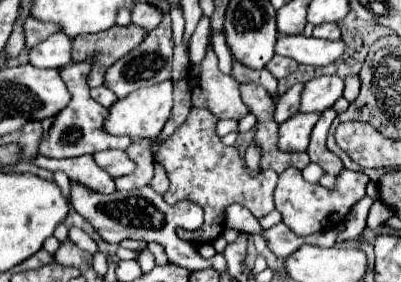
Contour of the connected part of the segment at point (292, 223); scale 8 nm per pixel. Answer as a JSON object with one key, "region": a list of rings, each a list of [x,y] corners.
{"region":[[[289,167],[279,175],[279,183],[275,187],[275,209],[283,215],[283,223],[295,233],[295,235],[311,235],[317,231],[327,229],[332,222],[340,222],[351,211],[351,207],[365,197],[365,187],[369,183],[369,177],[361,171],[349,171],[343,169],[343,175],[339,175],[333,189],[325,189],[321,185],[307,183],[301,177],[301,171],[295,167]]]}

